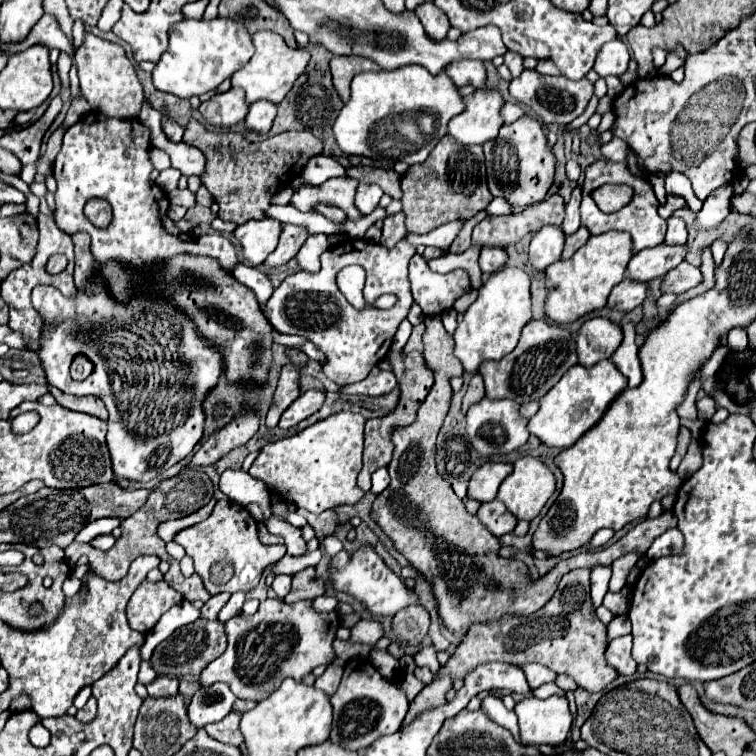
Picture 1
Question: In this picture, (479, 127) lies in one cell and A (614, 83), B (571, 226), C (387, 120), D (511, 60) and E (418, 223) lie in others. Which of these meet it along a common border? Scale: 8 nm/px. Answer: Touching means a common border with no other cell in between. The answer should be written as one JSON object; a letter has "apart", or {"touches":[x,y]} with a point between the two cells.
{"A":"apart","B":"apart","C":{"touches":[456,114]},"D":"apart","E":{"touches":[461,143]}}

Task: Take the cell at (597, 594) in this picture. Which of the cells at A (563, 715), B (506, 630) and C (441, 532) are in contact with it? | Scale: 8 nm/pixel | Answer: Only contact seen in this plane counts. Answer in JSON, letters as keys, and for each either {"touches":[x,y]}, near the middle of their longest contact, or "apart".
{"A":"apart","B":{"touches":[589,590]},"C":{"touches":[600,564]}}

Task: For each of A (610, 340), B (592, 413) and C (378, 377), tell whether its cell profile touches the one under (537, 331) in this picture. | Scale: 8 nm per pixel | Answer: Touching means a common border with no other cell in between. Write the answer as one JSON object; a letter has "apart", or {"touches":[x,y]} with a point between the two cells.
{"A":{"touches":[575,349]},"B":{"touches":[556,382]},"C":"apart"}

